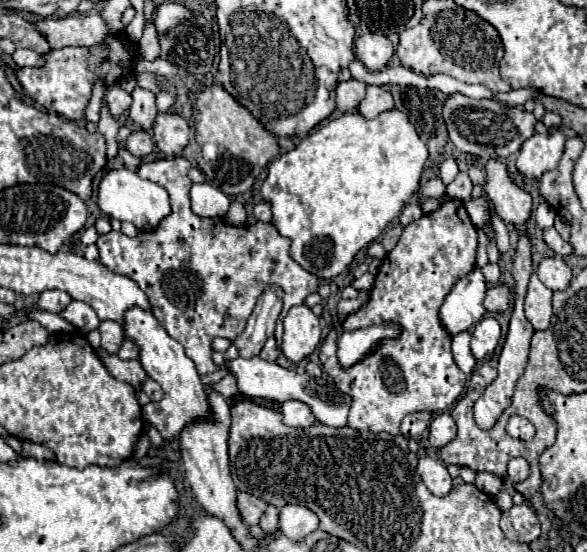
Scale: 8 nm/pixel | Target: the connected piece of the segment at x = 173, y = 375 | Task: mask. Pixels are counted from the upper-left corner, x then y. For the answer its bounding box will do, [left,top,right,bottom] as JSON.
[126,308,212,442]

